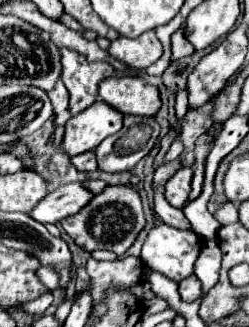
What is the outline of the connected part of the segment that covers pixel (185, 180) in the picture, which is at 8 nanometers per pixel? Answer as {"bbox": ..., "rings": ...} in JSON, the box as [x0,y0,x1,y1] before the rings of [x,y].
{"bbox":[166,166,192,208],"rings":[[[183,166],[166,182],[166,200],[176,206],[182,208],[188,200],[188,194],[191,192],[192,168]]]}

